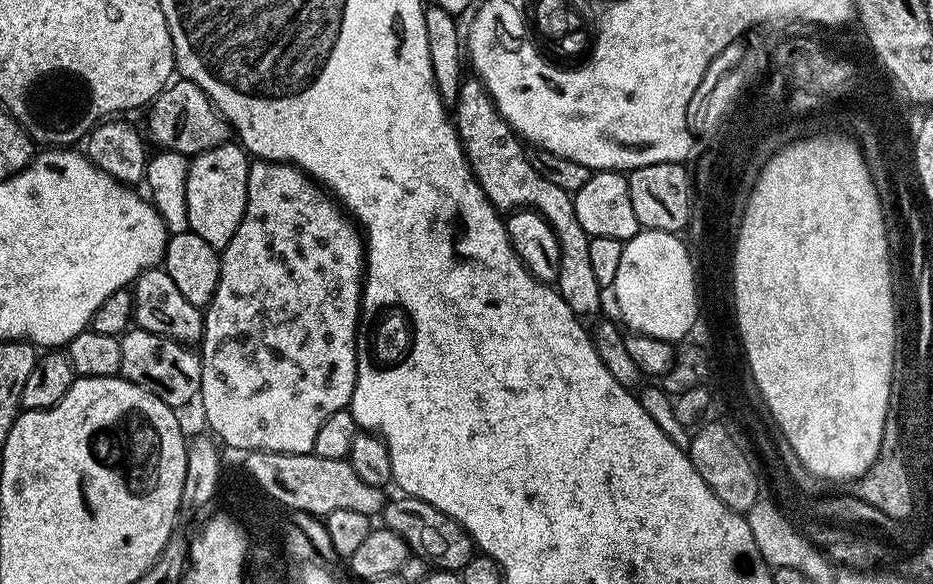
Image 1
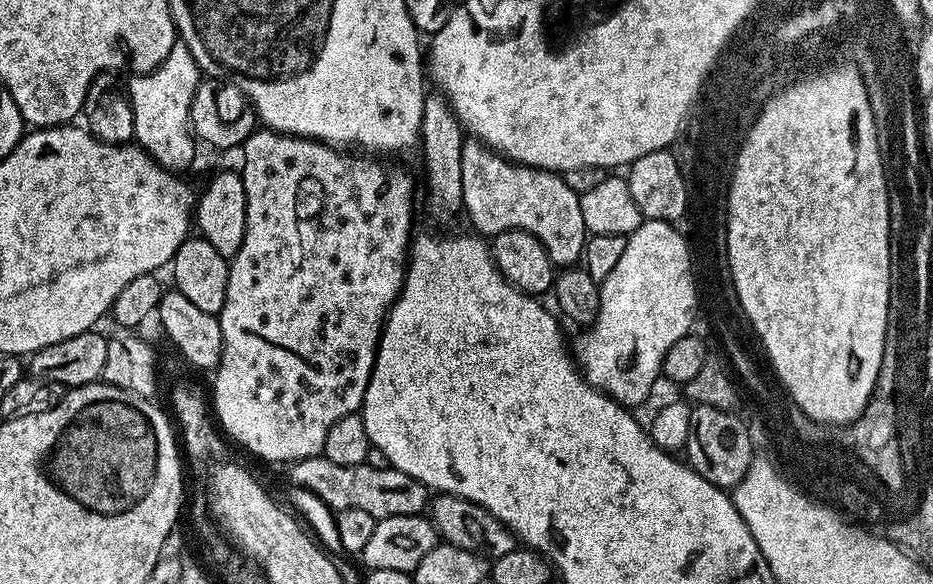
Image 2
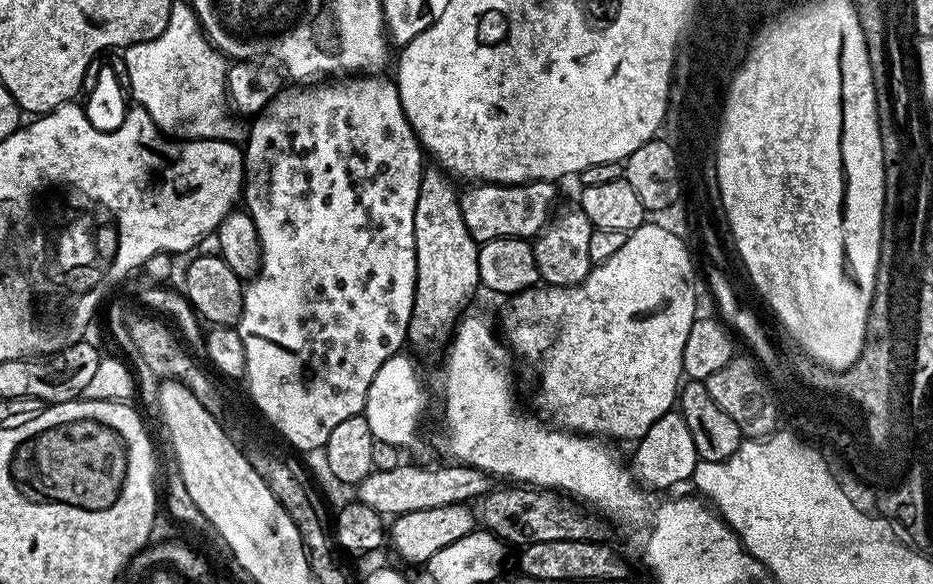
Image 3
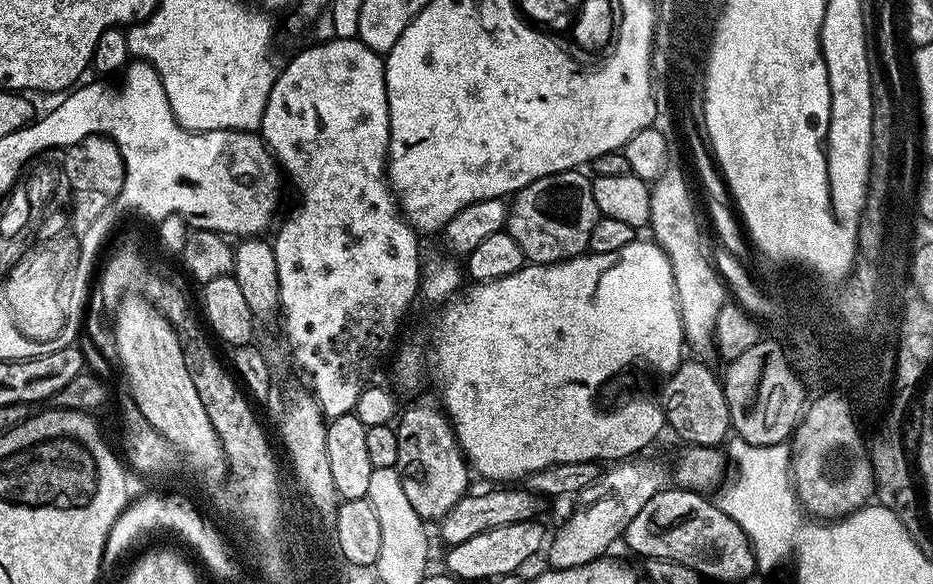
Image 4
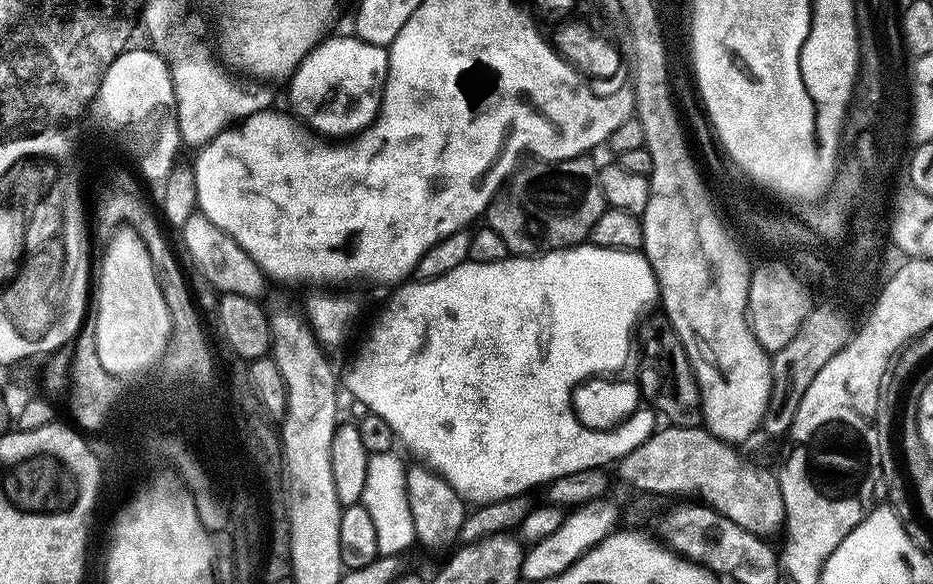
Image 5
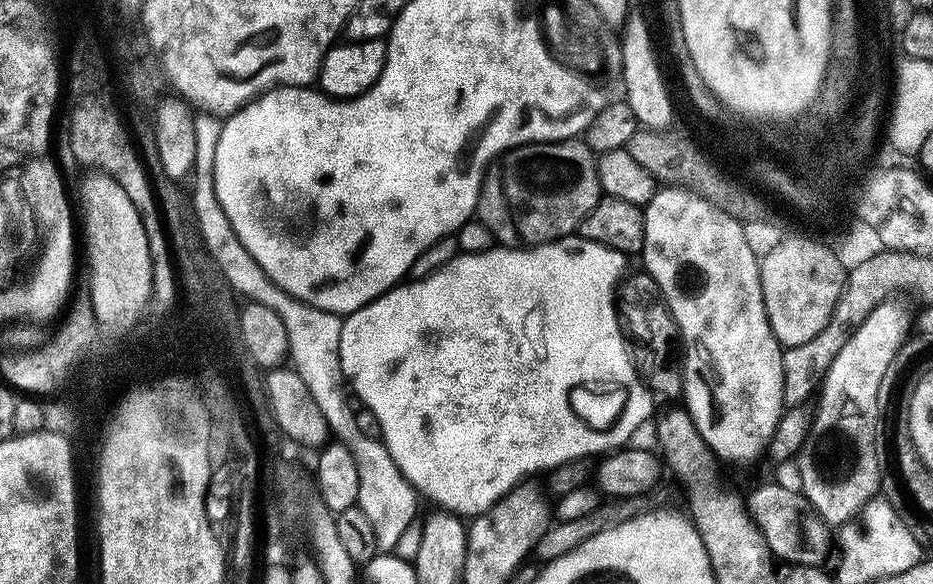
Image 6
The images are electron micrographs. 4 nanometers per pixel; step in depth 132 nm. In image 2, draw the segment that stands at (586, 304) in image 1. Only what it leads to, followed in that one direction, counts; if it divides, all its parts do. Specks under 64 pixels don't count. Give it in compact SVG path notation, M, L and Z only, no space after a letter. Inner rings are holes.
M475 138L465 139L462 146L462 202L464 203L463 215L468 215L468 220L473 224L475 231L485 238L491 238L502 234L506 230L526 230L530 234L534 234L534 238L538 238L538 242L542 242L542 246L546 246L546 250L550 254L553 265L557 269L563 270L581 263L584 254L584 244L588 241L589 232L586 230L586 222L582 222L582 206L580 205L580 196L574 190L570 190L570 186L566 186L563 175L548 172L544 168L531 168L525 164L515 164L512 160L507 160L505 156L501 156L499 152L495 152L492 148L487 148L481 140Z

